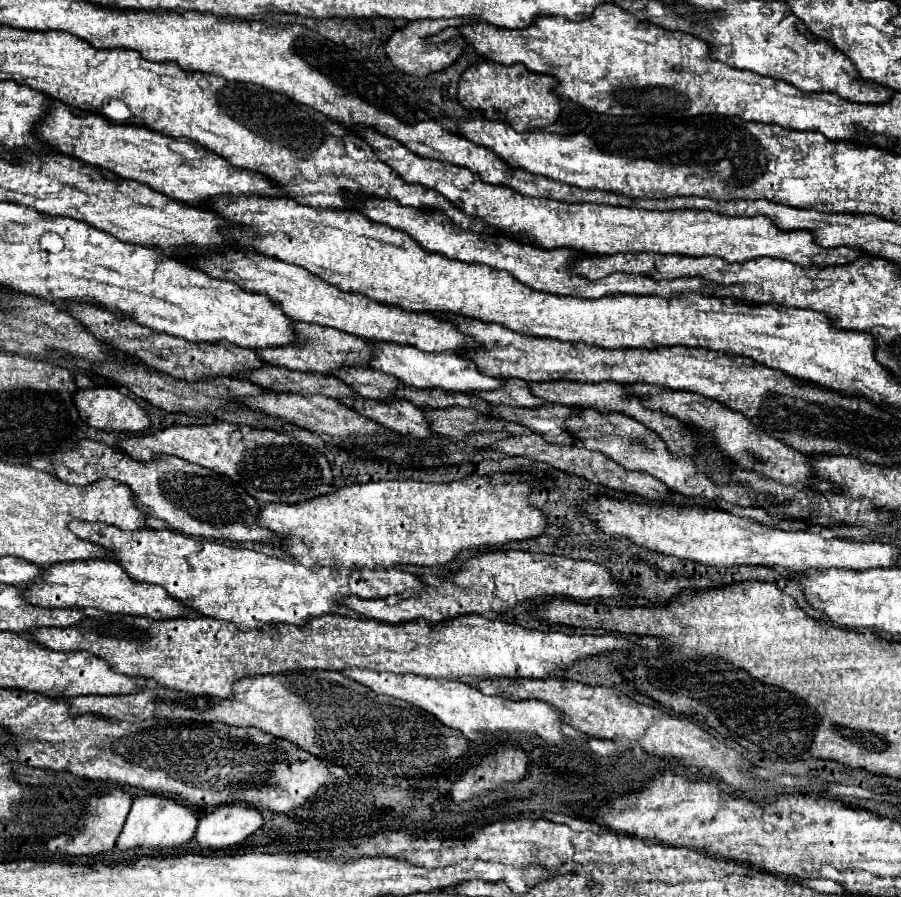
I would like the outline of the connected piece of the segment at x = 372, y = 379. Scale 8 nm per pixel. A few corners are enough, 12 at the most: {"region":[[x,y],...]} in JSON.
{"region":[[351,368],[335,378],[371,400],[393,400],[401,382],[373,368]]}

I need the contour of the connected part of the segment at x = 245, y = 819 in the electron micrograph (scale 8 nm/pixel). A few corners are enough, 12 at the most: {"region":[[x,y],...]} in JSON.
{"region":[[225,804],[199,820],[207,848],[243,842],[261,824],[257,808]]}

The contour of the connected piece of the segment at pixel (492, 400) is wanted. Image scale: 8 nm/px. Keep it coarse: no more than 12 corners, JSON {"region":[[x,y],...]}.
{"region":[[505,378],[495,392],[473,392],[489,404],[537,408],[545,400],[529,392],[527,382]]}

